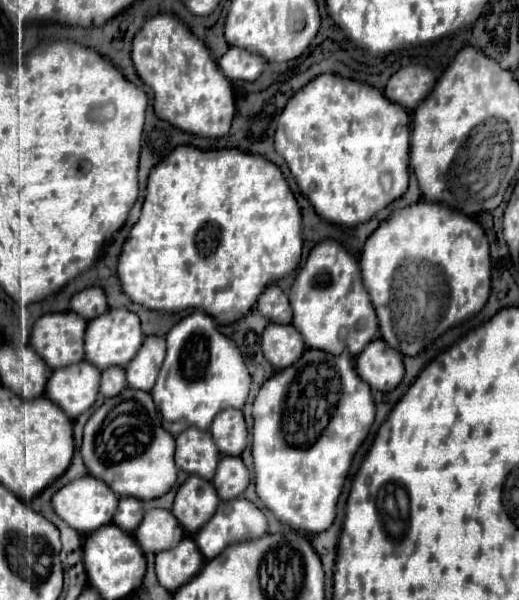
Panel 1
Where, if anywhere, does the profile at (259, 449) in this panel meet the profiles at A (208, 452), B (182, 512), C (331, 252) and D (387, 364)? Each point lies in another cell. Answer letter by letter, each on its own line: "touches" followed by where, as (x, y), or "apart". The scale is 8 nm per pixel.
A: apart
B: apart
C: touches (332, 352)
D: touches (359, 374)

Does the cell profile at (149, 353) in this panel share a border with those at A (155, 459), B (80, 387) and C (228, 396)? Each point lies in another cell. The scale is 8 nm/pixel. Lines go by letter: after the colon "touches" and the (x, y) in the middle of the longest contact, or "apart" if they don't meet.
A: touches (138, 388)
B: apart
C: touches (161, 365)

